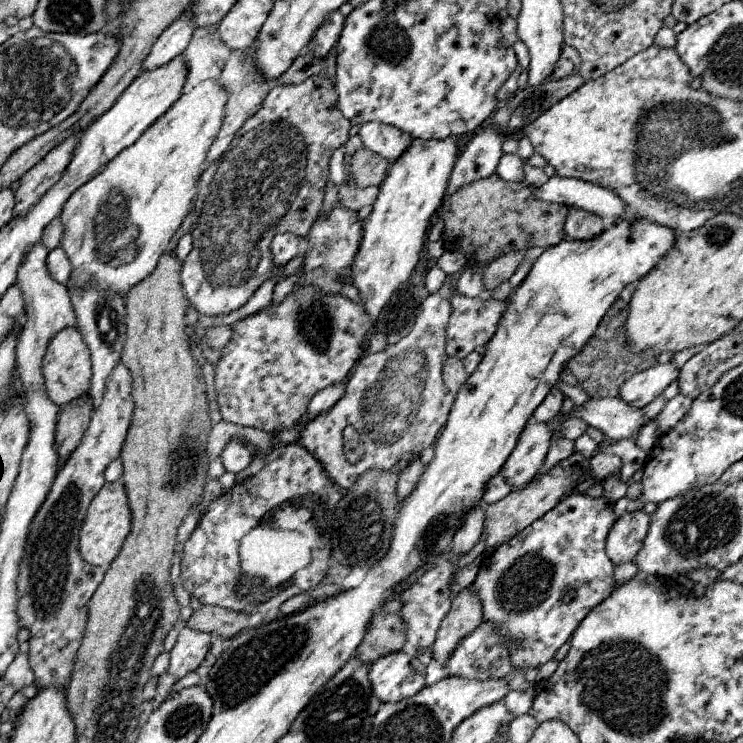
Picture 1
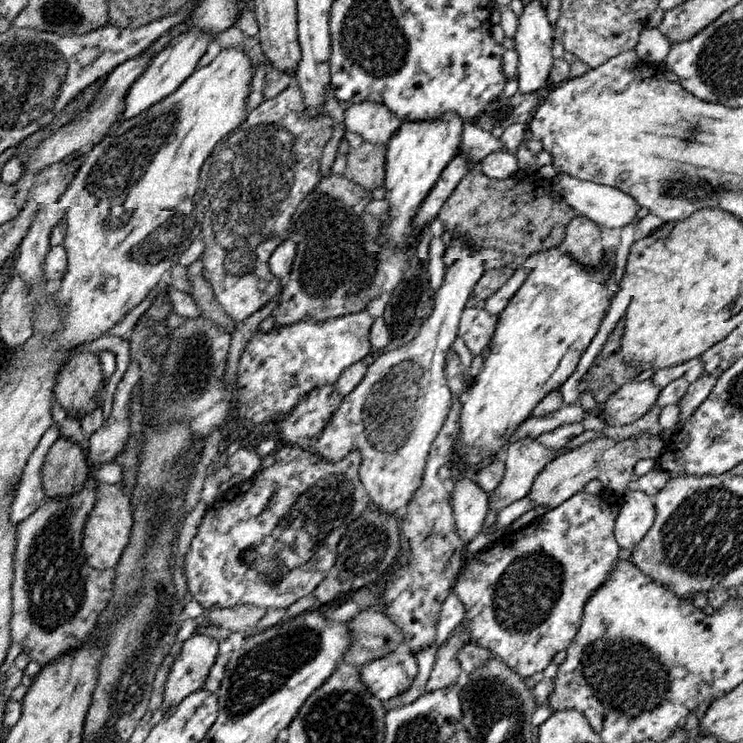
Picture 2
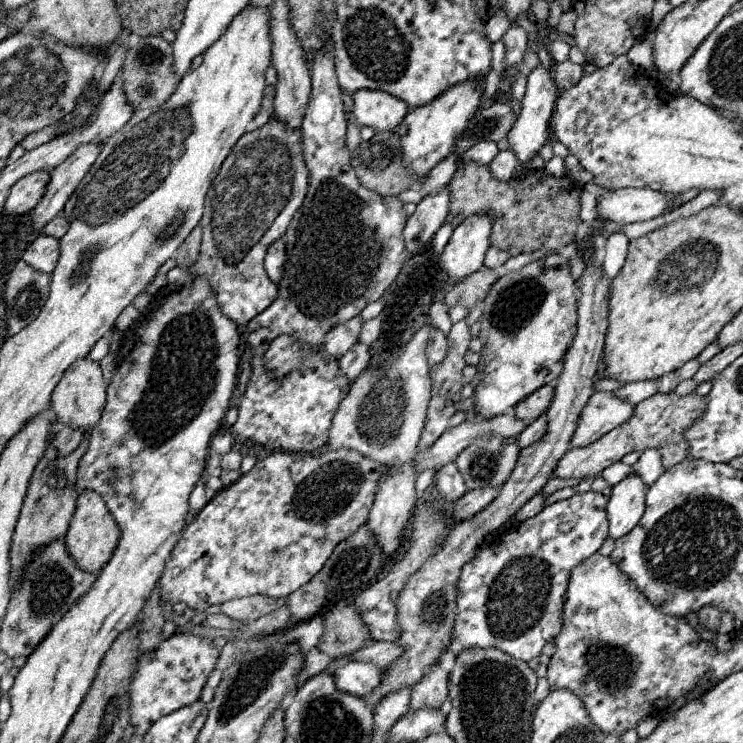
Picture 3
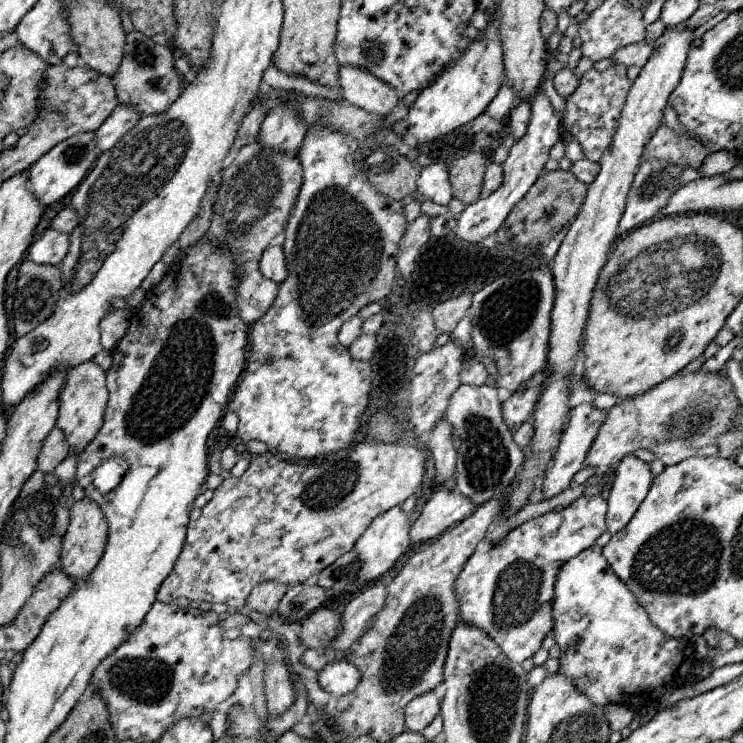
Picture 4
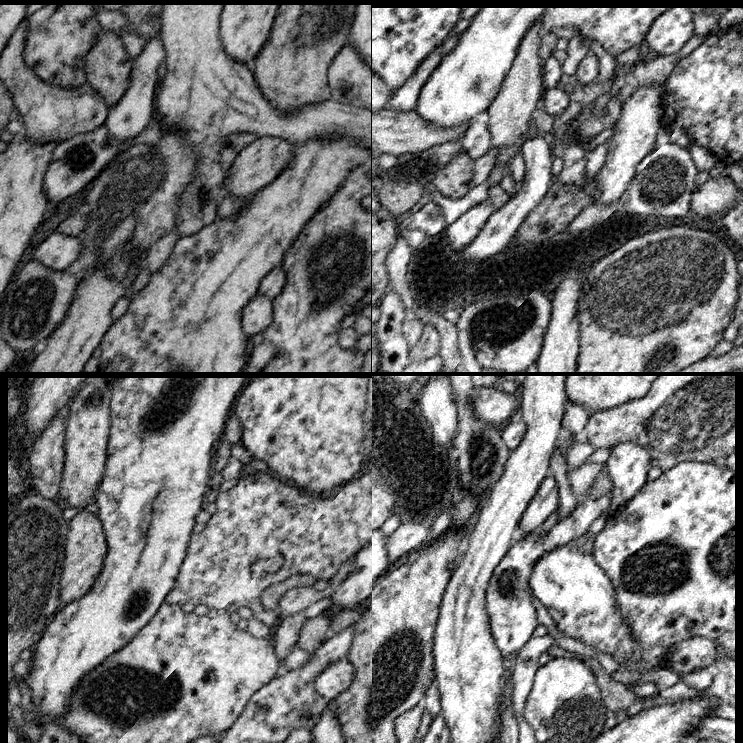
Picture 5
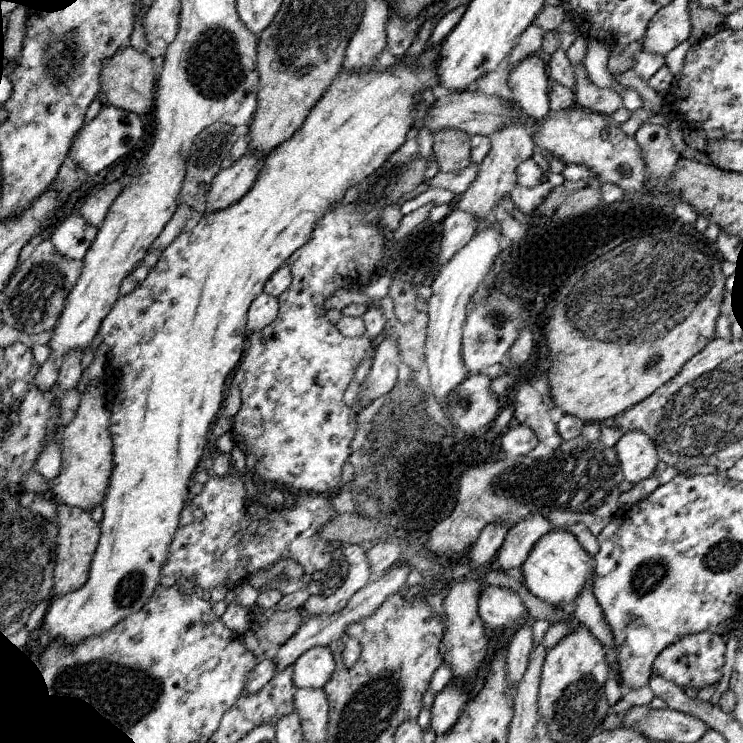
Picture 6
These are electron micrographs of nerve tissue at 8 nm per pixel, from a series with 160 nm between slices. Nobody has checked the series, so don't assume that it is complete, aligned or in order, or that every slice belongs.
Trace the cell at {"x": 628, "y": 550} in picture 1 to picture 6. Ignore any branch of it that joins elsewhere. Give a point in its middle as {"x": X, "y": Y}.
{"x": 637, "y": 453}

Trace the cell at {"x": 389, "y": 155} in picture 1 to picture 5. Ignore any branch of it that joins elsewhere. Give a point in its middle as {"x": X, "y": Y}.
{"x": 353, "y": 82}

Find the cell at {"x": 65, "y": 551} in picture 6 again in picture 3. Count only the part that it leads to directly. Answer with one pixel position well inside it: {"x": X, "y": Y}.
{"x": 93, "y": 536}

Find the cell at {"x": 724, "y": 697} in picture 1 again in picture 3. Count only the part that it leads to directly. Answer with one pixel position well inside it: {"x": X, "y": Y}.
{"x": 626, "y": 660}

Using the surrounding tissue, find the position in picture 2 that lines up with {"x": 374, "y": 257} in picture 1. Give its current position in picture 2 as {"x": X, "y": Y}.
{"x": 381, "y": 258}

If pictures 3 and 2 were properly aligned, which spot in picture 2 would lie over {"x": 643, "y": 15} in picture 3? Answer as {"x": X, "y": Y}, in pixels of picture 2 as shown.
{"x": 636, "y": 14}

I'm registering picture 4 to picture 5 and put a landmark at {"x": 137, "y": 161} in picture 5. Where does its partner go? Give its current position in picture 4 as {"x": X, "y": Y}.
{"x": 142, "y": 152}

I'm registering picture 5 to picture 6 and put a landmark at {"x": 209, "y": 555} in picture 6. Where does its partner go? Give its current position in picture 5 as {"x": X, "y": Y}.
{"x": 212, "y": 567}

